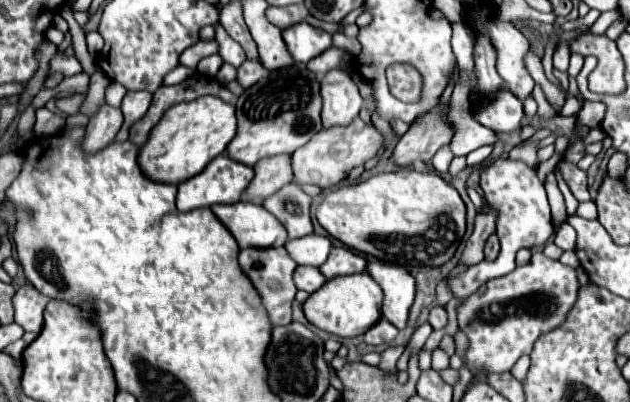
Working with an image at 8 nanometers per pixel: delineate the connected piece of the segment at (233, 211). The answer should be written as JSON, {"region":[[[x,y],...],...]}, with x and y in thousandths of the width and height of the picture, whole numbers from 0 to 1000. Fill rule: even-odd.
{"region":[[[378,500],[368,510],[337,510],[340,535],[359,560],[381,614],[448,614],[457,600],[454,570],[416,510]]]}

